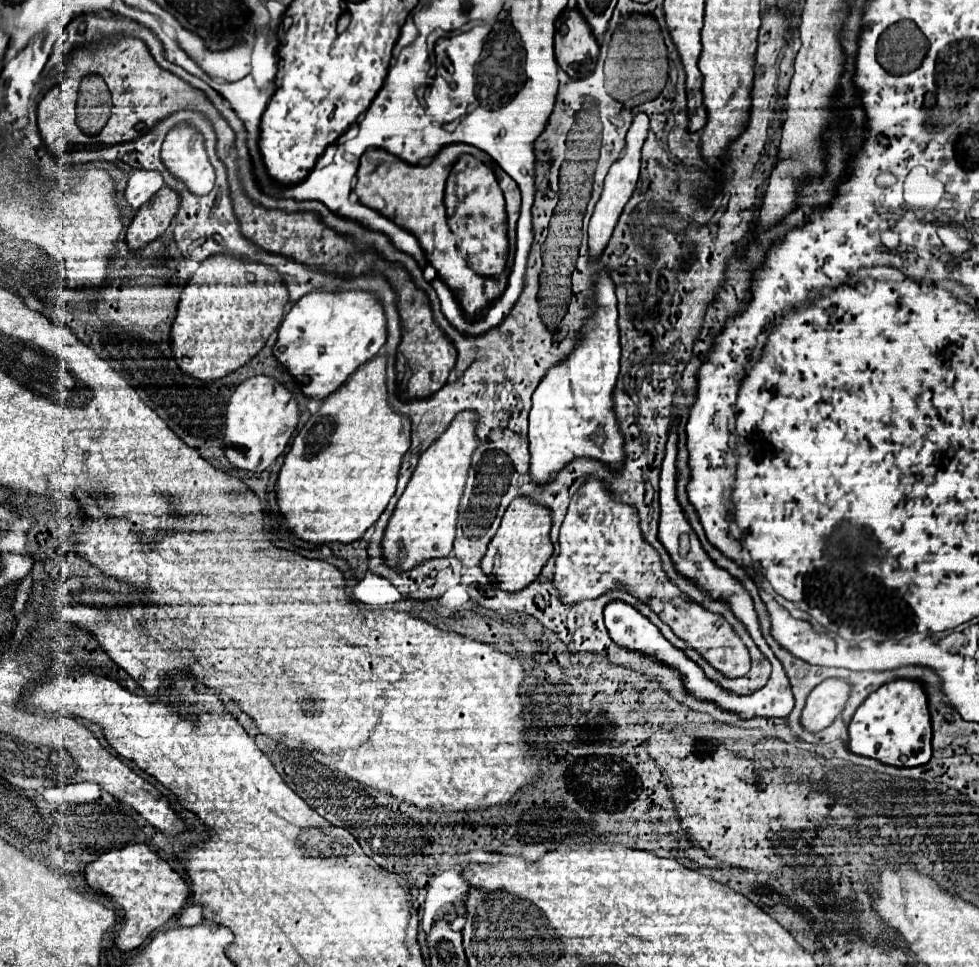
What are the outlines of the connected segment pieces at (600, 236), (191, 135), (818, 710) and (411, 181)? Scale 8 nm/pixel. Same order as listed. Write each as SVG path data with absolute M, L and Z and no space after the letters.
M636 114L628 134L626 134L626 148L622 150L622 158L616 160L606 176L606 182L604 182L604 192L594 208L594 214L590 218L590 224L588 224L588 254L592 260L596 260L598 256L602 256L602 252L606 250L608 242L610 242L610 236L614 232L614 226L624 210L624 206L628 204L628 200L632 198L634 190L636 190L636 182L638 182L638 170L640 170L640 150L642 150L642 144L648 136L648 130L650 130L650 120L646 114Z
M176 126L166 136L160 158L168 172L182 180L192 194L204 196L212 190L214 168L208 162L202 134L190 130L190 126Z
M832 678L818 684L806 698L806 706L800 716L800 724L808 732L820 732L830 726L836 716L840 716L842 706L848 700L850 686L846 682Z
M450 144L442 148L442 152L428 166L410 166L384 150L368 150L360 160L360 168L356 174L358 182L354 192L358 194L360 204L380 212L382 216L390 218L394 224L416 236L420 248L426 254L426 260L436 268L438 276L454 292L462 312L470 320L476 320L492 304L494 294L504 294L506 282L502 280L498 282L498 278L482 278L480 274L474 274L474 270L470 270L470 266L466 266L462 258L458 258L458 250L454 250L454 238L450 234L450 228L446 226L444 184L452 164L460 154L472 154L494 170L496 162L490 160L486 152L466 144Z

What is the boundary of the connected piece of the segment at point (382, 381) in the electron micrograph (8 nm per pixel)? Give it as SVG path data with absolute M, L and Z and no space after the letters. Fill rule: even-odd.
M378 356L370 366L362 366L362 370L358 370L338 394L330 394L330 398L320 404L320 410L312 414L294 436L276 482L276 502L282 526L296 538L312 544L350 544L362 538L362 534L380 518L388 500L396 492L400 462L408 448L410 420L390 410L386 400L386 362L384 356Z

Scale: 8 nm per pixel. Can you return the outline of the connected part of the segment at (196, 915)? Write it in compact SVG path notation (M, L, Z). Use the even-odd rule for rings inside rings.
M191 904L185 907L180 917L178 917L178 924L180 927L191 927L202 922L202 906Z

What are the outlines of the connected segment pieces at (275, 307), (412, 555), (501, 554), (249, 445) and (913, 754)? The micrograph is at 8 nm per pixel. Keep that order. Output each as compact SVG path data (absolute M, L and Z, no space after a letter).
M224 254L218 258L208 258L184 286L178 302L178 314L170 334L172 356L178 360L178 368L182 374L198 378L200 382L216 382L236 372L264 348L268 336L280 326L286 304L288 290L282 286L278 272L270 270L270 266L262 266L258 262L238 262L236 258Z
M462 412L458 418L454 418L450 428L420 456L418 466L386 524L382 538L382 558L386 566L406 572L426 560L450 556L454 522L458 518L458 502L462 498L462 486L466 484L474 446L478 446L478 438L474 438L474 414Z
M516 498L506 510L500 528L490 540L486 556L480 562L480 568L488 576L488 580L494 580L494 584L504 592L520 592L530 582L534 582L552 556L552 542L548 536L550 526L550 510L542 510L540 506L530 504L528 498Z
M254 376L242 382L226 408L226 434L222 438L224 456L234 468L264 472L288 446L296 424L298 424L298 406L292 394L268 376Z
M894 680L886 686L880 686L866 702L856 710L852 722L848 724L848 750L874 758L890 766L922 766L930 760L932 748L932 726L928 714L928 702L924 688L910 680Z

